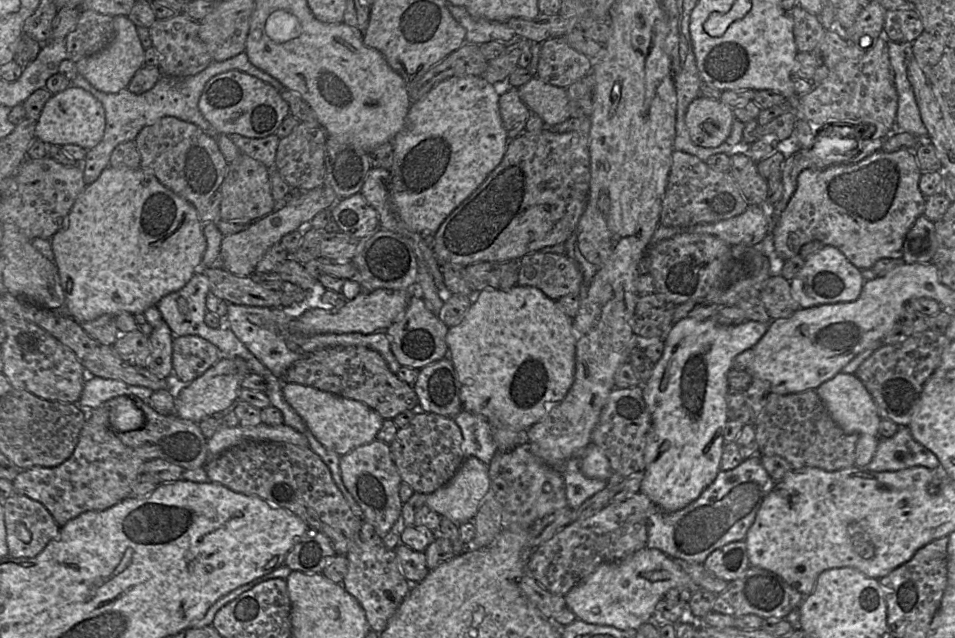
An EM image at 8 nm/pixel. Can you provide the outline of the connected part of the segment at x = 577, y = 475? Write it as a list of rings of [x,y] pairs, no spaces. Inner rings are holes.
[[[580,456],[569,458],[560,468],[565,488],[568,506],[576,509],[588,498],[605,488],[607,481],[589,478],[580,469]]]

